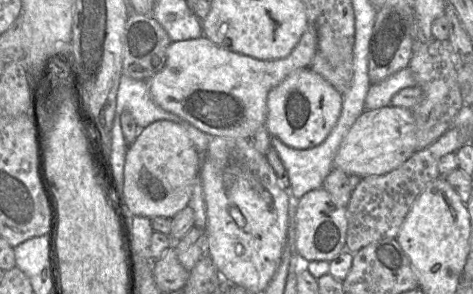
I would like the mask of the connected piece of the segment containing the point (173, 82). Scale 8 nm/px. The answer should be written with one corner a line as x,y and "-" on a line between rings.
308,22
298,44
285,58
276,60
259,60
251,56
224,49
207,37
172,42
167,49
163,68
148,82
154,102
197,127
209,137
249,138
267,119
267,97
272,88
280,84
296,70
309,67
317,52
317,32
315,23

